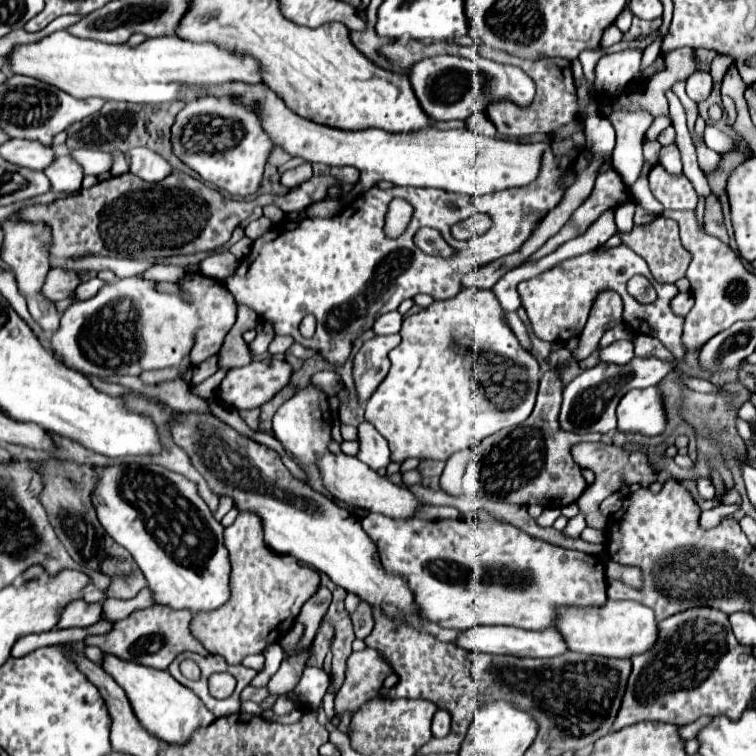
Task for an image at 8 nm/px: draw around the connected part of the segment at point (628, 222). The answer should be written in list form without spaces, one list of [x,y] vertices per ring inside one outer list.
[[[629,203],[629,205],[623,205],[615,211],[615,223],[617,223],[617,229],[621,233],[631,233],[633,229],[633,213],[635,213],[635,203]]]

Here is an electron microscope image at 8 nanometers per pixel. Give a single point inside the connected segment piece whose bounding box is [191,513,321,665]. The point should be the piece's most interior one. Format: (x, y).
(268, 590)

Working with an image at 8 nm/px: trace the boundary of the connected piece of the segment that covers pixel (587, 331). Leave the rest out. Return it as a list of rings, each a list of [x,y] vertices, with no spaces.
[[[613,291],[599,293],[599,297],[595,299],[595,305],[591,309],[589,321],[587,321],[583,333],[579,335],[579,345],[571,353],[571,359],[581,361],[581,359],[589,357],[597,349],[601,335],[613,325],[613,319],[621,319],[621,313],[623,313],[623,301],[617,293],[613,293]]]

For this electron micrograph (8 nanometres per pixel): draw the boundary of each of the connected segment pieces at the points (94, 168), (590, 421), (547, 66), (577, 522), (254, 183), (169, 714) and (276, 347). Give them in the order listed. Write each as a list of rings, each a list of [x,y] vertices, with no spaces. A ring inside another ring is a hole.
[[[79,149],[71,153],[73,159],[83,167],[85,175],[101,175],[111,169],[113,165],[113,155],[103,153],[103,151],[89,151],[89,149]]]
[[[635,357],[633,363],[627,365],[597,365],[593,369],[585,369],[579,377],[575,377],[565,389],[563,389],[563,407],[559,415],[559,423],[565,431],[571,433],[611,433],[617,429],[617,417],[615,407],[619,399],[625,395],[625,391],[631,391],[635,387],[651,387],[657,385],[667,373],[671,371],[671,365],[659,359],[639,359]]]
[[[511,57],[515,67],[521,67],[533,81],[535,81],[535,97],[529,107],[515,105],[511,99],[499,99],[489,103],[485,109],[491,123],[497,127],[497,134],[503,138],[521,140],[533,133],[553,133],[555,129],[567,125],[569,121],[577,119],[578,96],[571,73],[571,61],[567,59],[539,59],[539,61],[525,61]]]
[[[579,513],[577,517],[569,519],[567,527],[563,529],[563,535],[565,535],[565,537],[571,537],[571,539],[575,539],[575,537],[579,537],[579,535],[581,535],[581,531],[583,531],[583,529],[585,529],[585,521],[583,521],[583,515]]]
[[[197,99],[189,101],[171,127],[173,153],[195,173],[231,195],[253,195],[263,179],[269,151],[275,147],[261,129],[257,113],[241,107],[235,99]]]
[[[109,653],[103,655],[101,667],[105,667],[105,671],[109,671],[109,675],[113,675],[113,679],[125,689],[125,695],[141,727],[157,739],[163,739],[167,743],[185,743],[197,727],[205,727],[215,721],[213,713],[201,703],[201,699],[193,691],[177,683],[167,671],[129,663]]]
[[[275,335],[275,339],[273,339],[271,345],[269,345],[269,353],[271,353],[271,355],[285,353],[285,351],[291,347],[291,343],[293,343],[293,339],[289,339],[289,335],[287,335],[287,337],[285,337],[285,335]]]

